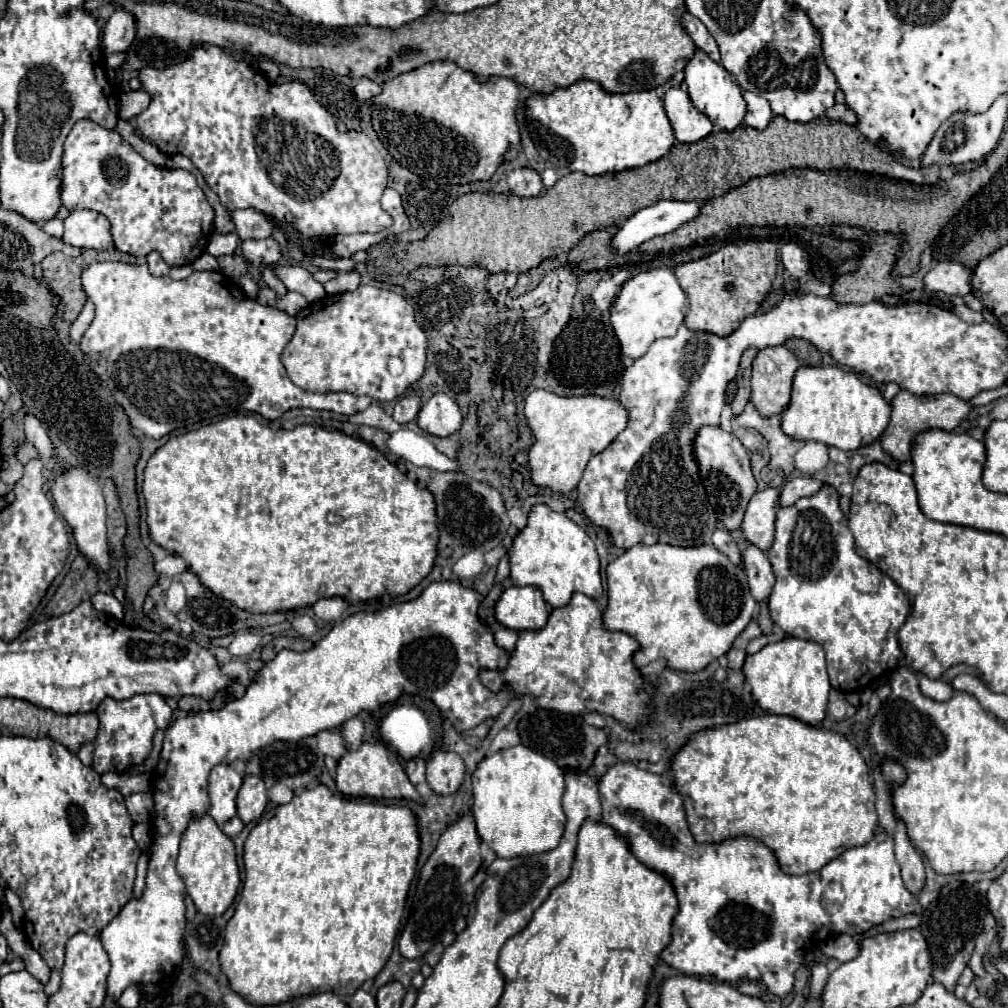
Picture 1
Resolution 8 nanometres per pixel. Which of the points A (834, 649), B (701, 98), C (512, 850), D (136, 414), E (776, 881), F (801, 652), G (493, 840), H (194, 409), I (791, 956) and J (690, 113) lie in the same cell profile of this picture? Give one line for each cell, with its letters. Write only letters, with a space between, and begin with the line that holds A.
A
B
C G
D H
E I
F
J

